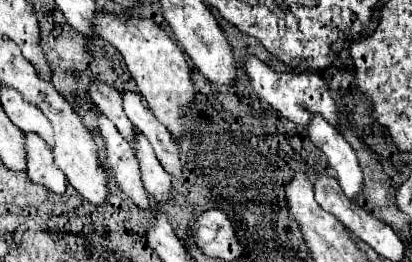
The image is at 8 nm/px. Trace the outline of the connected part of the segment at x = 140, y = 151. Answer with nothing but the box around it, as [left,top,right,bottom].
[133,130,171,206]

